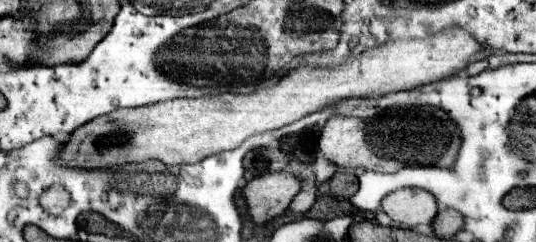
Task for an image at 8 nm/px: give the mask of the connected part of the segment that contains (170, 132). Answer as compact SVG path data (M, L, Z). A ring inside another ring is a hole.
M455 25L455 27L441 29L435 35L429 35L425 39L395 39L395 41L377 45L339 65L311 67L305 61L301 61L299 67L291 69L273 87L259 89L249 95L221 93L221 95L205 95L205 97L197 97L197 99L173 99L173 101L153 103L153 105L145 105L145 107L137 107L137 109L119 109L109 115L101 115L89 123L85 123L77 131L73 131L73 135L65 143L65 149L61 151L61 161L71 167L85 167L85 169L99 169L99 167L123 165L123 163L133 163L133 161L149 161L149 159L159 159L165 165L197 163L209 155L239 147L251 135L281 129L281 127L295 123L301 117L307 117L315 111L321 111L341 99L381 97L381 95L389 95L395 91L415 89L415 87L421 87L421 85L433 83L433 81L453 77L455 73L463 71L469 63L477 61L477 55L481 51L483 51L483 45L463 27Z

